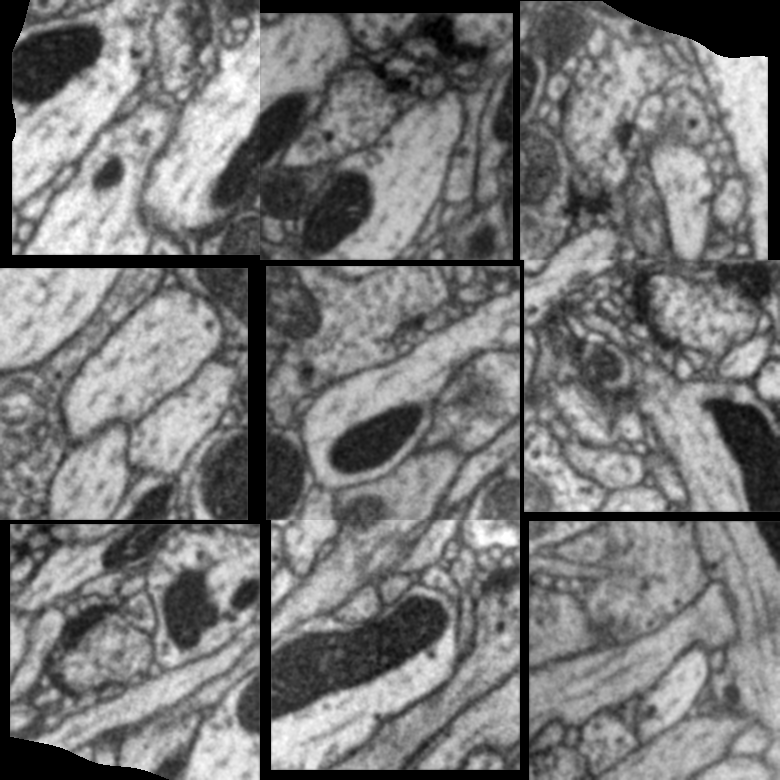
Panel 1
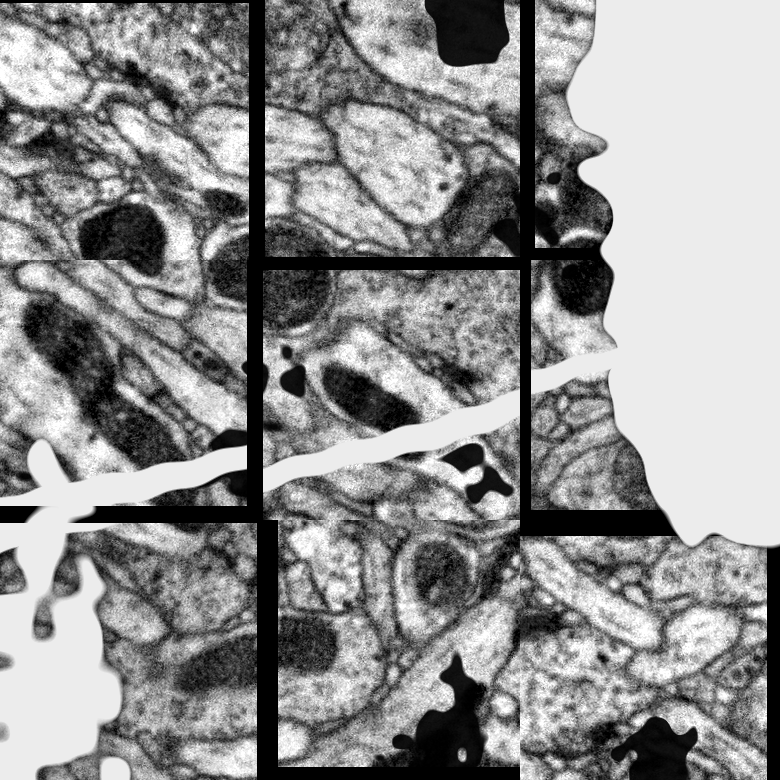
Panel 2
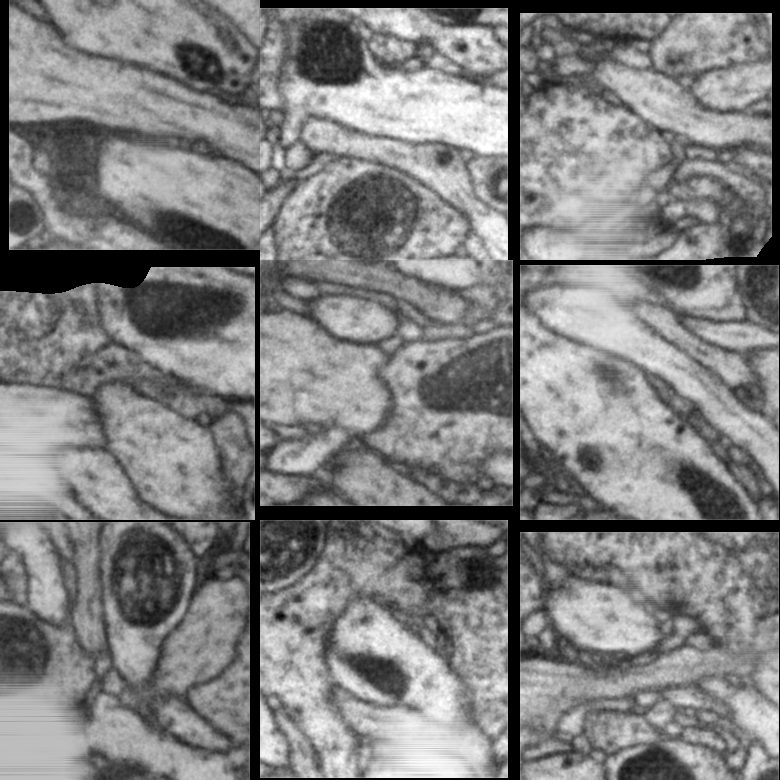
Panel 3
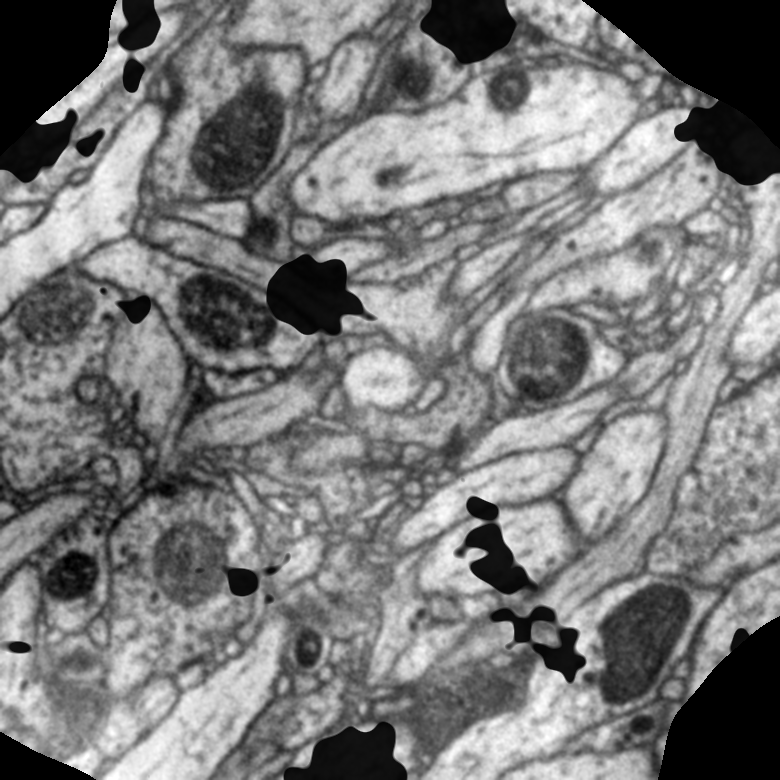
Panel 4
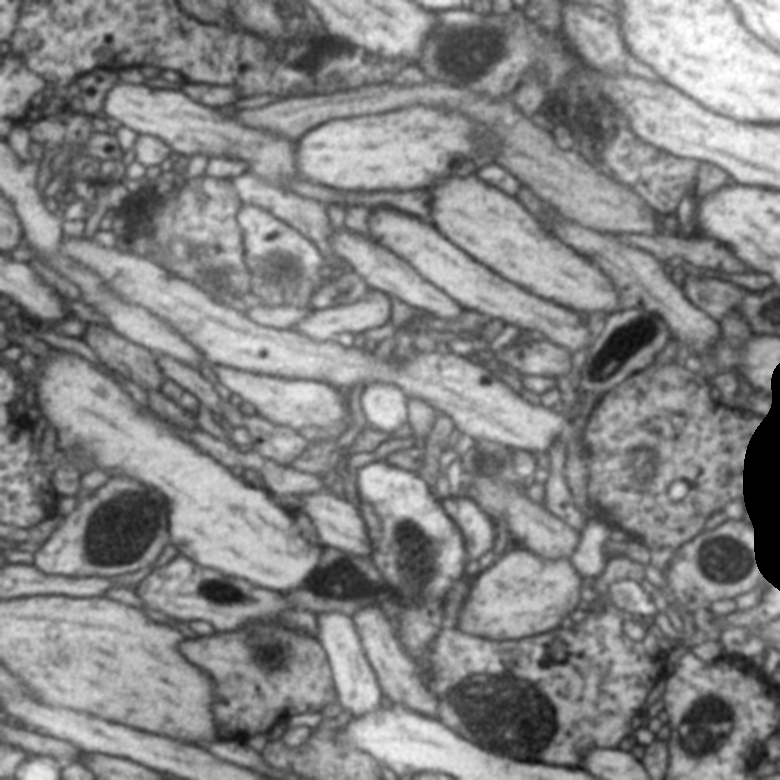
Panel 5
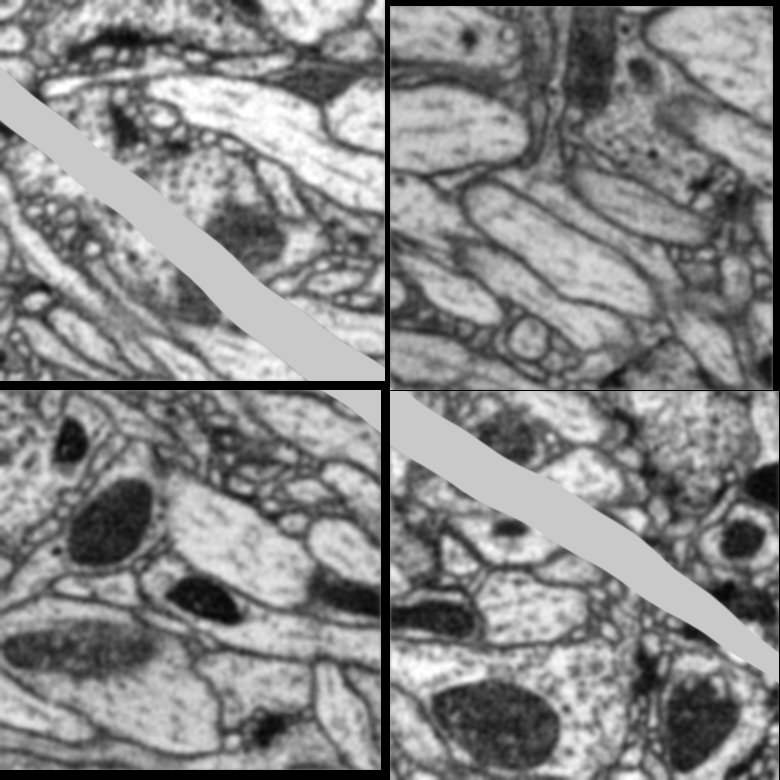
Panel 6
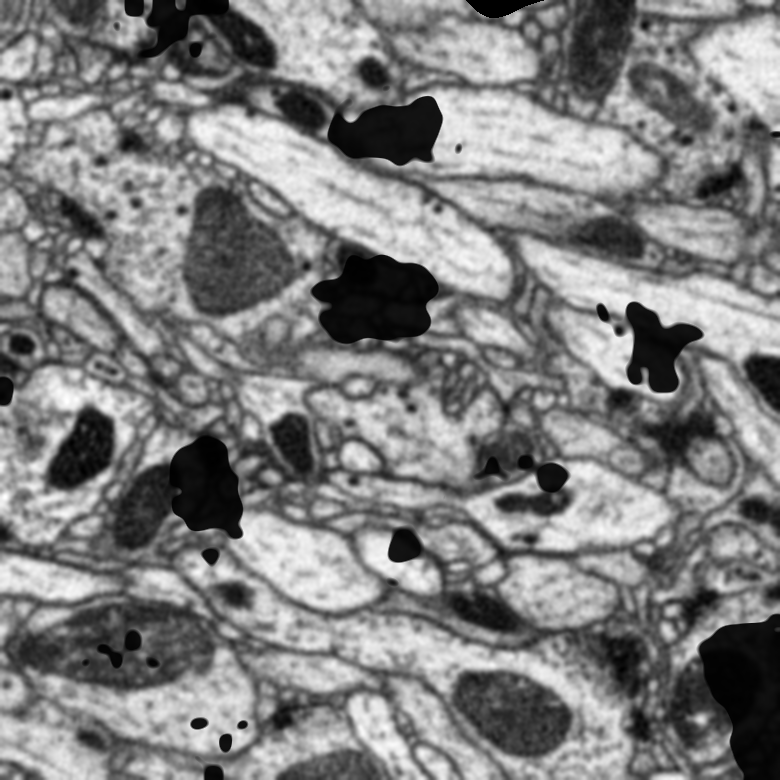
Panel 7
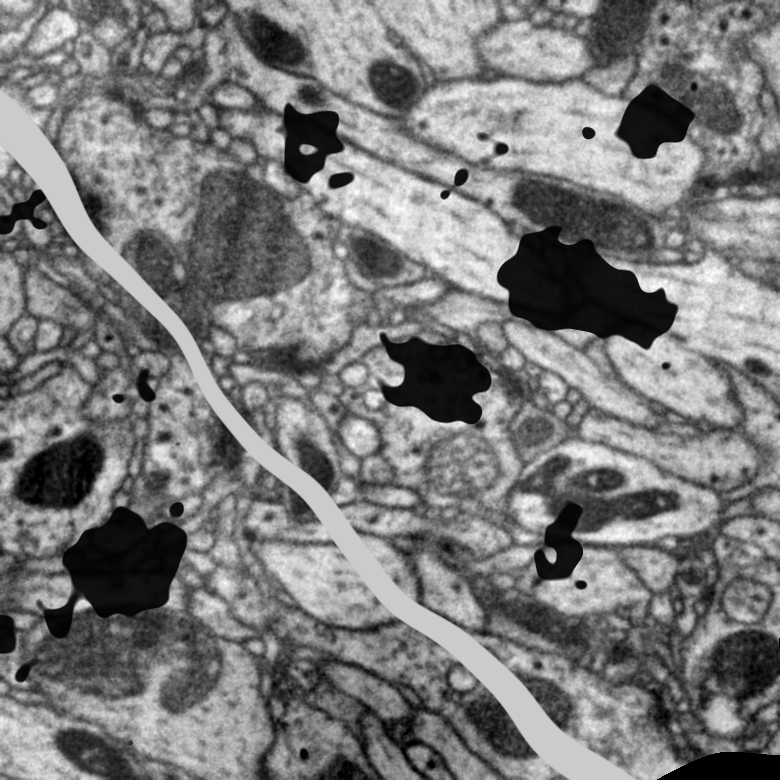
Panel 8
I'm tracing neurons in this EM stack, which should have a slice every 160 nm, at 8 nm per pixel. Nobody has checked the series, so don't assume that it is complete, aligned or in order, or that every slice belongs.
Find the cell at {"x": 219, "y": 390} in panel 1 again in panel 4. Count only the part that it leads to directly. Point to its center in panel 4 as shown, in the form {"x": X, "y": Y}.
{"x": 512, "y": 479}

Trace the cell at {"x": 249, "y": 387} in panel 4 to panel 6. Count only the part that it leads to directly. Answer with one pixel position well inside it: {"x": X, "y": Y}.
{"x": 455, "y": 559}

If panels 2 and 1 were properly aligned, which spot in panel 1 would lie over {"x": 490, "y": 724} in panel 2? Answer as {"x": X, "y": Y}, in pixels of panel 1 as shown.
{"x": 742, "y": 396}

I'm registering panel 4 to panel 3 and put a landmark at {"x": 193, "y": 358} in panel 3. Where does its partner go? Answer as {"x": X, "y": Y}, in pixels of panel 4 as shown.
{"x": 605, "y": 607}

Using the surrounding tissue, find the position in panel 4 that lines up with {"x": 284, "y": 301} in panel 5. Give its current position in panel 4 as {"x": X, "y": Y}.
{"x": 522, "y": 348}

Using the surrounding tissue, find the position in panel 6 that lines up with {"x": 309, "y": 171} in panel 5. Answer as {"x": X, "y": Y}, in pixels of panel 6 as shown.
{"x": 318, "y": 142}

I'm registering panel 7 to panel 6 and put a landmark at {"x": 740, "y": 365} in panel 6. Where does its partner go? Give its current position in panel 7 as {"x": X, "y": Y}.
{"x": 735, "y": 377}

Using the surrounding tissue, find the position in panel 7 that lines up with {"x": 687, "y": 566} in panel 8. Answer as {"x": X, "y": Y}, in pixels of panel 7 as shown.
{"x": 676, "y": 576}

